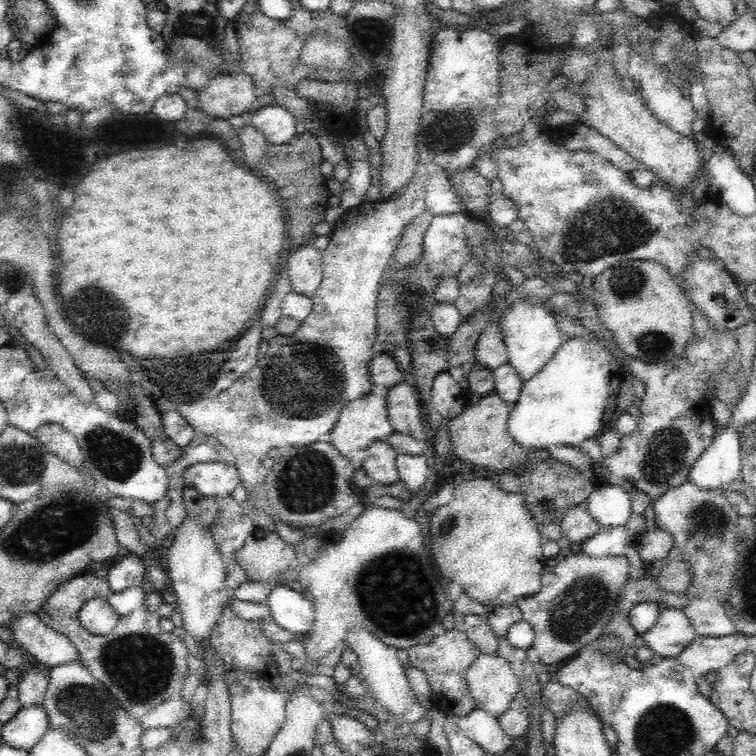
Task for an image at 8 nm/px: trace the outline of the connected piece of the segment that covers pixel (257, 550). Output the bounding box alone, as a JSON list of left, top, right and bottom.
[235,527,297,581]

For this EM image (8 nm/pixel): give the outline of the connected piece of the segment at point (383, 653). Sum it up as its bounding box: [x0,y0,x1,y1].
[343,624,429,724]

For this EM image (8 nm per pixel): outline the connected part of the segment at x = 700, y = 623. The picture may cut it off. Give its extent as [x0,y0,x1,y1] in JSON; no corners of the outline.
[648,480,740,636]

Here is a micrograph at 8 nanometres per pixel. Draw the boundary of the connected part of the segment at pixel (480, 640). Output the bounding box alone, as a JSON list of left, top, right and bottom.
[455,615,499,654]

